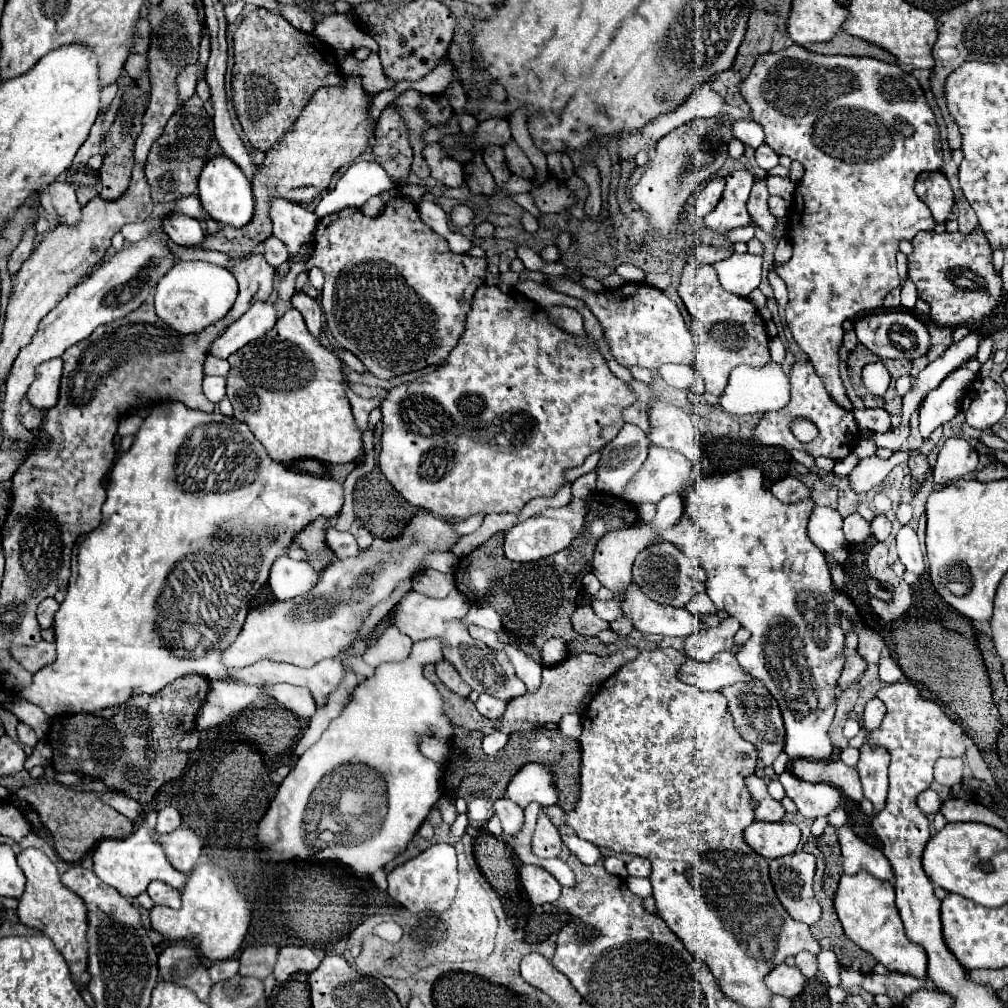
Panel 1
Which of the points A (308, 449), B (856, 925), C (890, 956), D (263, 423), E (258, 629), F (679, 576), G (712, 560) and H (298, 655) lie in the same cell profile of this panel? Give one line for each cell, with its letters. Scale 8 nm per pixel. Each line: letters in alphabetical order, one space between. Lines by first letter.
A D
B C
E H
F
G

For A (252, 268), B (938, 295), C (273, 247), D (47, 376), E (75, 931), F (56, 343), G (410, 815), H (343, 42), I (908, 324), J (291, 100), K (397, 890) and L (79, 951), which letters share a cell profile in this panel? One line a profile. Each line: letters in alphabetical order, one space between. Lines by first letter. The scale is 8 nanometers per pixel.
A
B
C
D
E L
F
G
H
I
J
K

